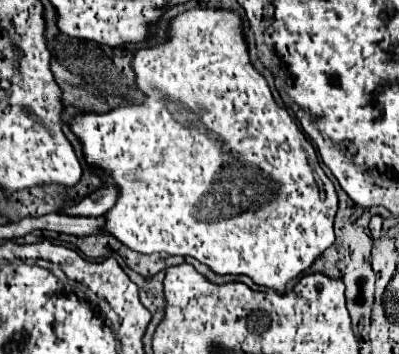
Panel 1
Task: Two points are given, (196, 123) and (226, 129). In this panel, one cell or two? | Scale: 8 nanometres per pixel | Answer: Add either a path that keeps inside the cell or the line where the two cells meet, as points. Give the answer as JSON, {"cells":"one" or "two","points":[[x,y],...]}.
{"cells":"one","points":[[199,108],[215,110]]}

